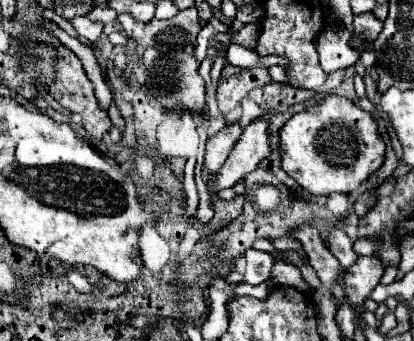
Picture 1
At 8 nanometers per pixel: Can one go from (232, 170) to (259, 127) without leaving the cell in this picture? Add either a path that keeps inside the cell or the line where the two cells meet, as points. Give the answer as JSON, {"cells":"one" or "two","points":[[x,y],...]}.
{"cells":"one","points":[[246,148]]}

